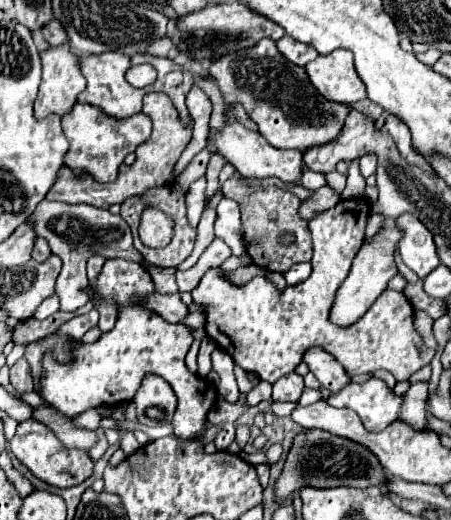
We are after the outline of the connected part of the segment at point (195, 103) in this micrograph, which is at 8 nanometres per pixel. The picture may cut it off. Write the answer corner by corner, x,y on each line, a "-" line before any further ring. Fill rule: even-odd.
194,86
188,92
186,102
188,102
188,112
194,118
194,134
192,134
190,144
186,146
186,150
182,152
180,160
178,160
174,167
174,175
180,174
190,164
190,160
200,150
204,150
206,144
208,144
208,140
206,140
208,138
208,122
210,122
210,114
212,114
212,102
210,102
210,98
198,86

